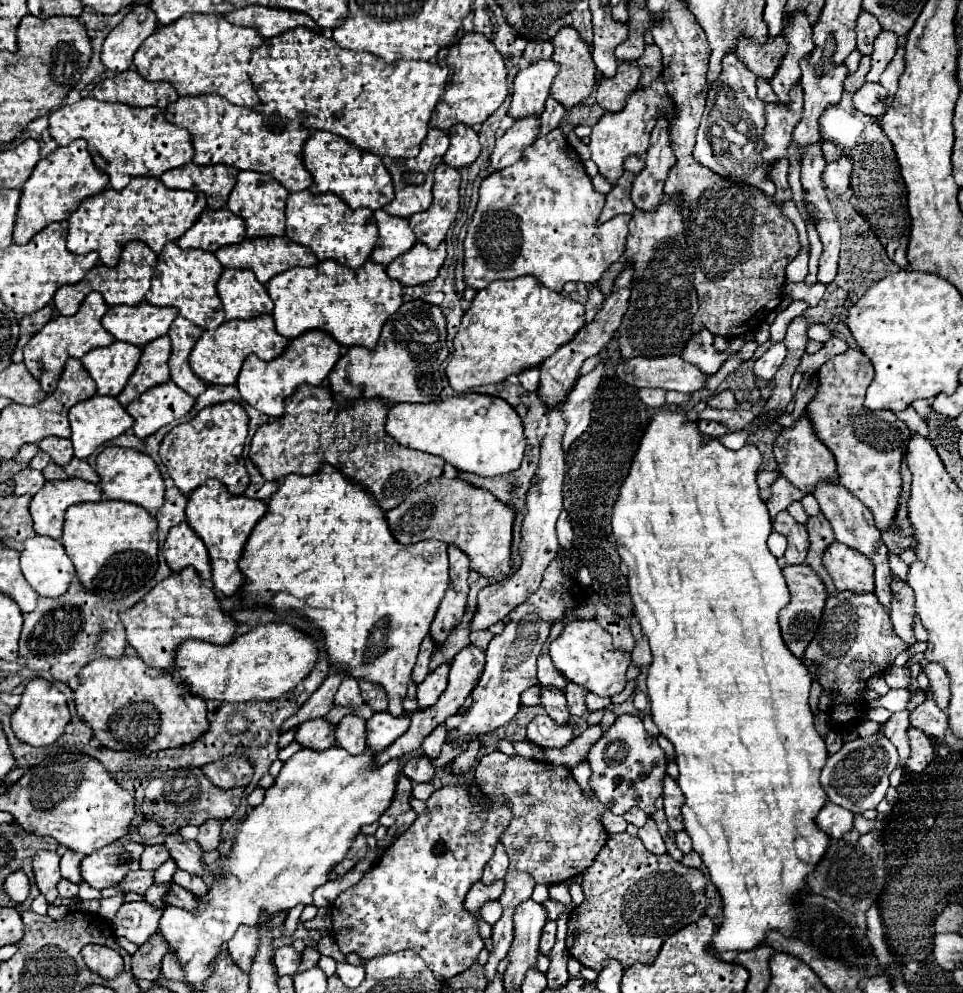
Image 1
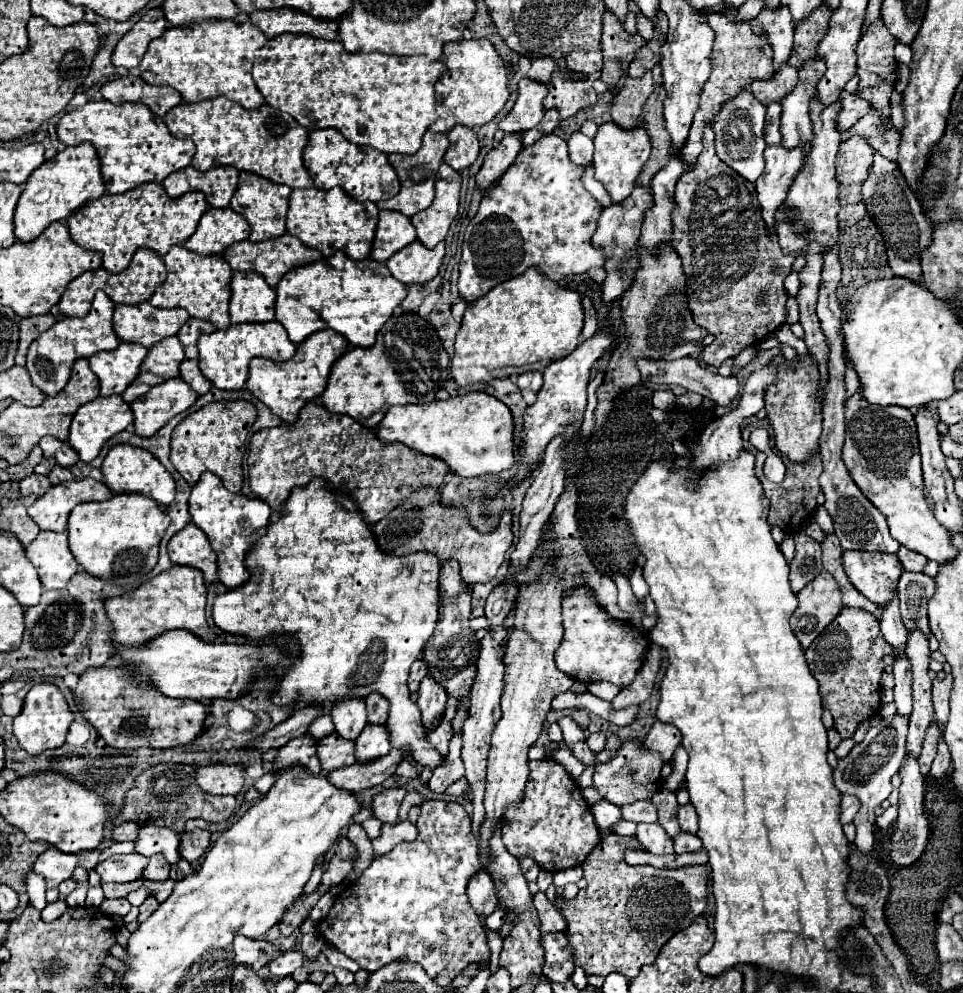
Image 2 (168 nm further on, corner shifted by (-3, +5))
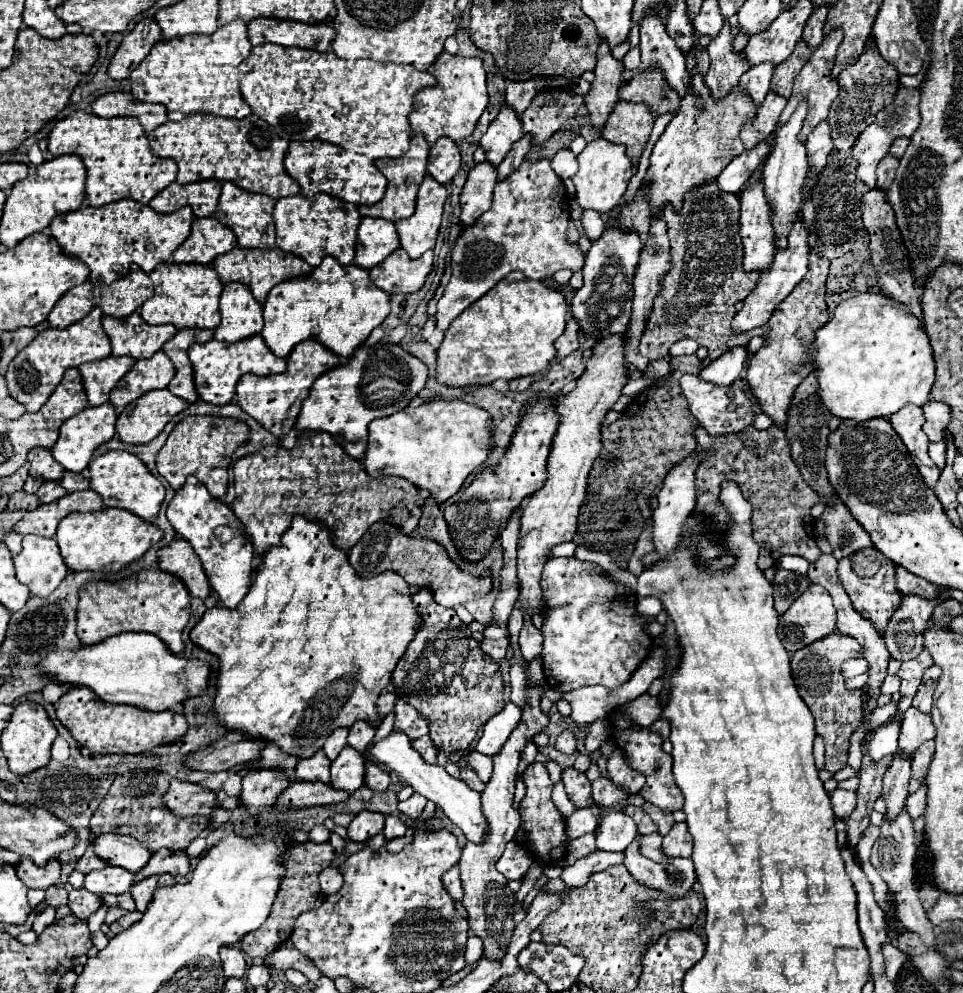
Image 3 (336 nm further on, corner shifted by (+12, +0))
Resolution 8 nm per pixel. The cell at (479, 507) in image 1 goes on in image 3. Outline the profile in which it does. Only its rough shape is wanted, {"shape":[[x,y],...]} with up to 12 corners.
{"shape":[[374,524],[348,552],[362,578],[398,572],[456,608],[486,596],[432,540]]}

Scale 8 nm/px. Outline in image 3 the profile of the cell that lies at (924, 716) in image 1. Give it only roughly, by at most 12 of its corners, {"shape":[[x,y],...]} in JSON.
{"shape":[[926,784],[906,800],[912,820],[920,818],[926,808]]}

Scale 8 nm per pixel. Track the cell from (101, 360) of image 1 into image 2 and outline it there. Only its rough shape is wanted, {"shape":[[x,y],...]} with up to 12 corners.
{"shape":[[121,341],[91,355],[101,395],[123,393],[147,349]]}

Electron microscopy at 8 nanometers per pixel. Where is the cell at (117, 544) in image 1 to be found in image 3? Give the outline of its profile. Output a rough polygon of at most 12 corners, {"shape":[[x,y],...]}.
{"shape":[[120,508],[68,514],[56,542],[72,572],[116,574],[162,536]]}

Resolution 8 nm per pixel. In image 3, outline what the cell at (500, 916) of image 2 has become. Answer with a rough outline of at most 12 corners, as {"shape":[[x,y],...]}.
{"shape":[[470,934],[464,954],[466,966],[482,958],[482,942]]}

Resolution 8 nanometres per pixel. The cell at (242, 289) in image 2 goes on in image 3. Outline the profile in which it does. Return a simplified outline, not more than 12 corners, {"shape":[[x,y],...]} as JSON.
{"shape":[[238,282],[220,296],[214,338],[240,342],[264,328],[262,306]]}

